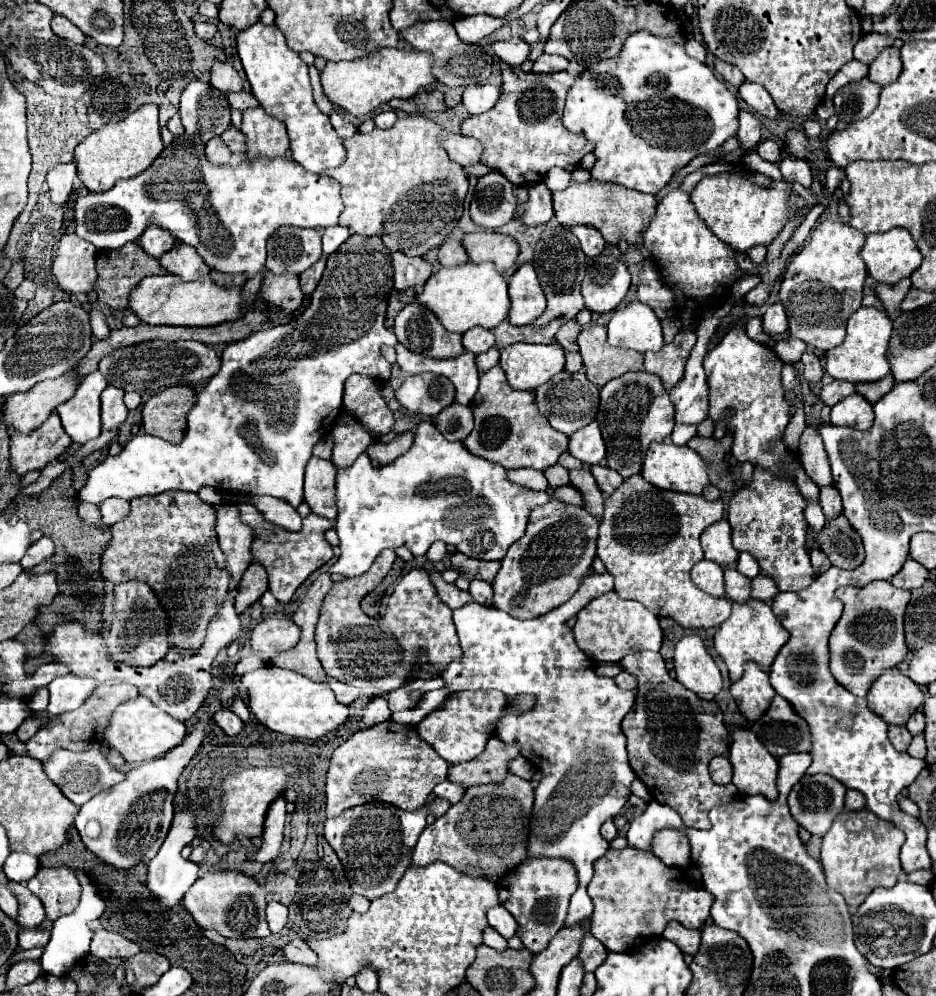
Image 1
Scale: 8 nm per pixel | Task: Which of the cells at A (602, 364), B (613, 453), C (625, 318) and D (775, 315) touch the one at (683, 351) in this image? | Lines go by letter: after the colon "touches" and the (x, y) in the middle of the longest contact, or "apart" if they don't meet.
A: touches (642, 362)
B: touches (659, 379)
C: touches (654, 351)
D: apart

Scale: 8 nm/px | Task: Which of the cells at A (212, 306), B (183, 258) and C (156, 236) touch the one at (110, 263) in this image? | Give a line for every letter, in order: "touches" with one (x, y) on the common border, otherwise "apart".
A: touches (138, 283)
B: touches (162, 266)
C: touches (145, 251)

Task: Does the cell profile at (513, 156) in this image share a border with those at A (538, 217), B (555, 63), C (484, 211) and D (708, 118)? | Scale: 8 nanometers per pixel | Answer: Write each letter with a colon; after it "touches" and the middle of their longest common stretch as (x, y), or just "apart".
A: touches (536, 182)
B: touches (548, 72)
C: touches (505, 177)
D: touches (567, 128)

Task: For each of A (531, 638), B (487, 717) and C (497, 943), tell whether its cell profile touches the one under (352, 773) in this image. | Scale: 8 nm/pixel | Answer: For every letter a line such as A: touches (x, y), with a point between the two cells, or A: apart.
A: touches (402, 723)
B: touches (431, 746)
C: apart

